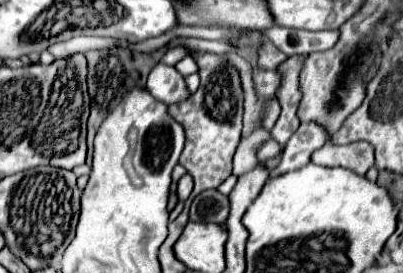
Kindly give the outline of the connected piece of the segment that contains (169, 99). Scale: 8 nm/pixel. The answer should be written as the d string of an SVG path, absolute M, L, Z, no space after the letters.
M163 62L155 64L155 68L151 70L147 90L151 92L151 96L155 96L165 104L175 104L189 96L183 76L179 76L179 72L173 66L167 66Z

